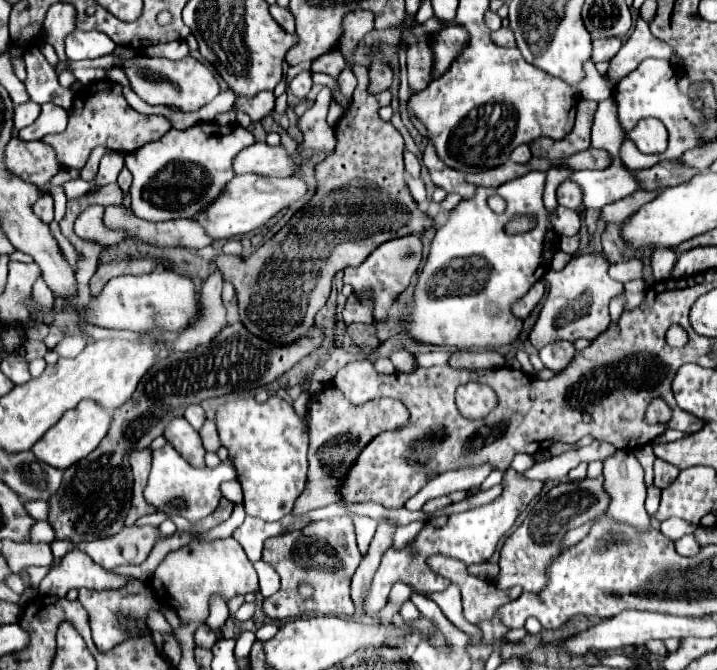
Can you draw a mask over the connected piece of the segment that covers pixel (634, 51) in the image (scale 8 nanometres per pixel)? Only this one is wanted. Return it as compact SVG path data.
M639 16L629 42L625 42L623 48L615 54L607 74L611 74L615 78L615 82L619 82L623 76L633 72L645 58L665 58L671 62L673 48L669 44L663 44L661 40L657 40L651 34L649 24Z

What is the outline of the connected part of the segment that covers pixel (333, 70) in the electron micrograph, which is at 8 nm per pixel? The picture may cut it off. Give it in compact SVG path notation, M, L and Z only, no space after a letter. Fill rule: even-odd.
M334 50L334 52L319 56L319 60L313 62L313 68L311 68L311 70L313 70L313 72L325 72L325 74L329 74L331 78L337 78L346 65L347 62L341 52ZM337 63L339 66L336 65Z

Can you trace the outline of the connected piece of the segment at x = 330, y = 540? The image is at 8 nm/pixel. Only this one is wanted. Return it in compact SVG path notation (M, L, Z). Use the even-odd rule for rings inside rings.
M345 518L345 548L341 540L337 540L337 530L331 528L331 522L313 522L303 530L295 530L285 536L273 536L265 540L263 546L263 560L275 568L275 572L281 576L281 588L277 594L263 600L263 614L273 620L287 620L297 618L301 614L329 614L329 616L353 616L353 602L349 600L349 580L355 574L357 564L361 562L361 554L357 550L353 522ZM301 584L311 584L313 594L311 598L303 598L299 594Z

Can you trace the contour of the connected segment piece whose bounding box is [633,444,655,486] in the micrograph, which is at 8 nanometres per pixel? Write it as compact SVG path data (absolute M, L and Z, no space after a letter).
M645 444L645 446L635 448L633 454L635 454L635 458L639 460L639 464L645 470L645 484L651 486L653 484L653 462L655 462L655 454L653 454L651 444Z

